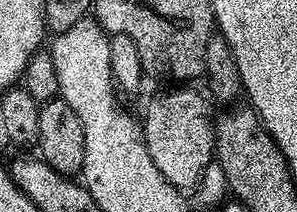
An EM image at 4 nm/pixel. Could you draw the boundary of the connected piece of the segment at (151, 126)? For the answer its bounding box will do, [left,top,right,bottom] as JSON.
[142,87,215,191]

